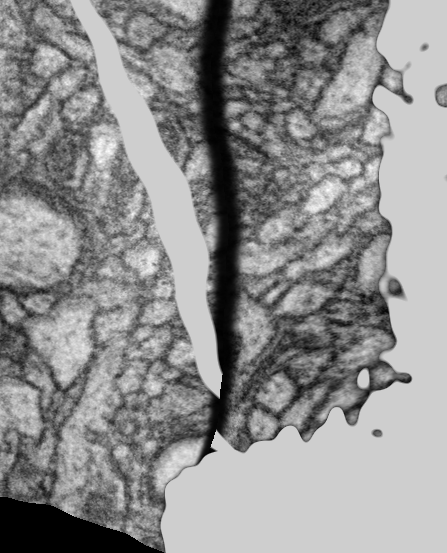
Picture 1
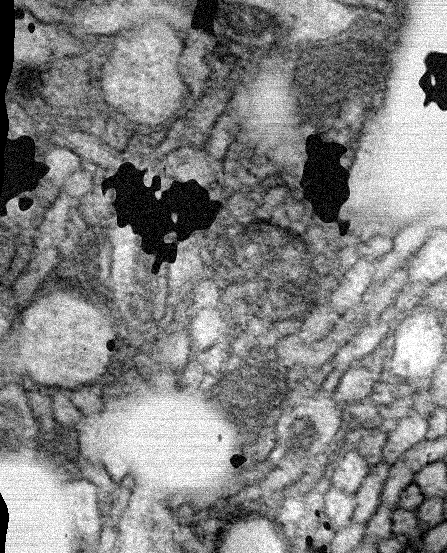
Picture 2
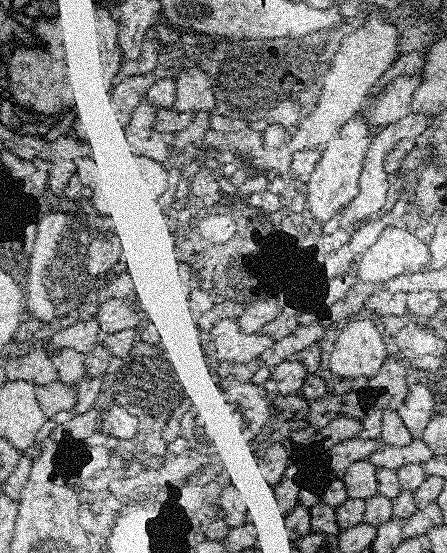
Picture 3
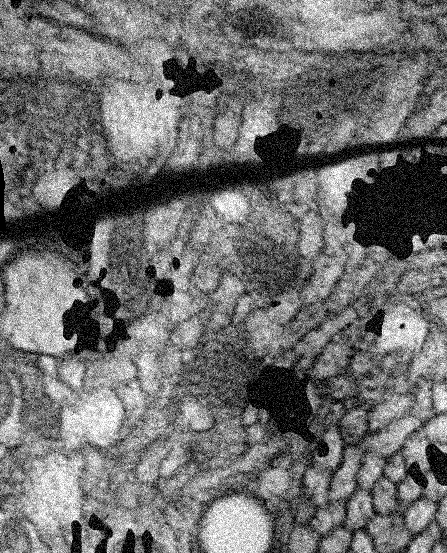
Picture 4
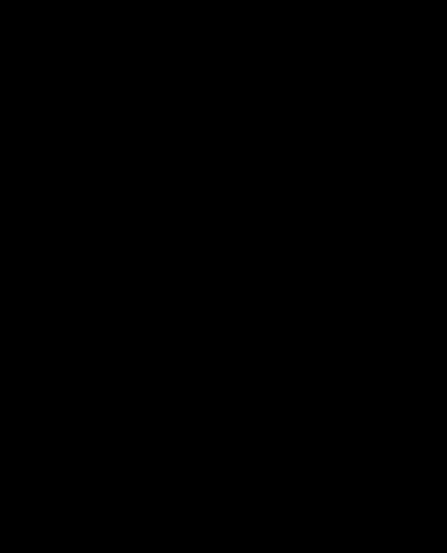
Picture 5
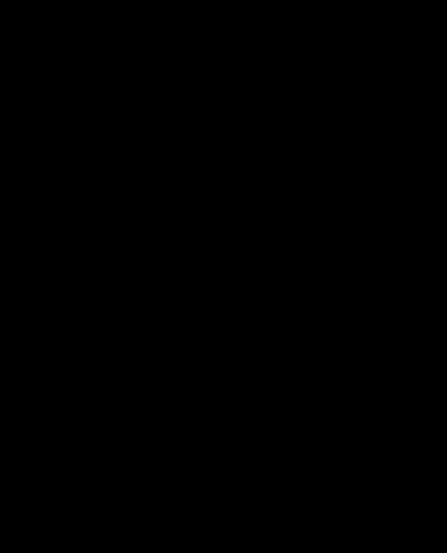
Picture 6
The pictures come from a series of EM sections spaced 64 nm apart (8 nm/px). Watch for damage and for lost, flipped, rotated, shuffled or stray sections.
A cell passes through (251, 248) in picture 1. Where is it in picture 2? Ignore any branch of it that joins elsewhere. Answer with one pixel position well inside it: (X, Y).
(294, 353)

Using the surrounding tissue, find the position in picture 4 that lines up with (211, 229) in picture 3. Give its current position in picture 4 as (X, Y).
(225, 205)

